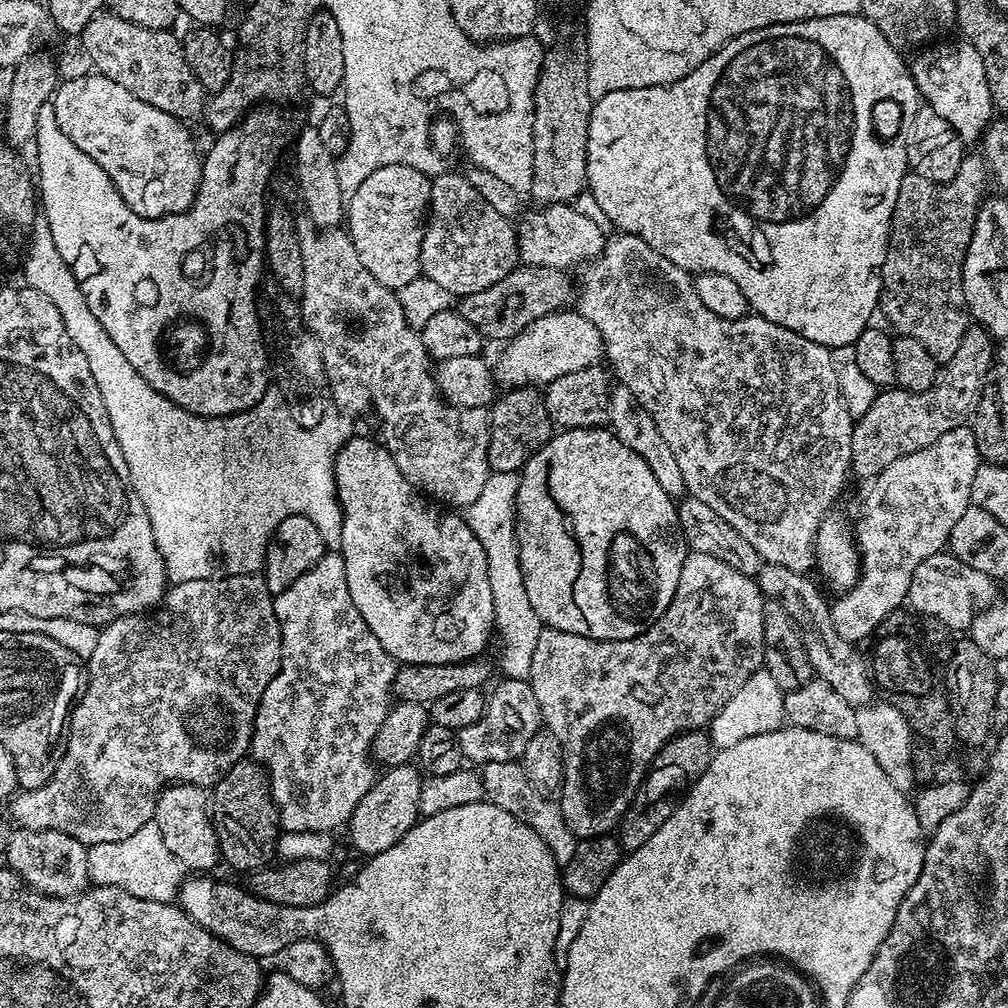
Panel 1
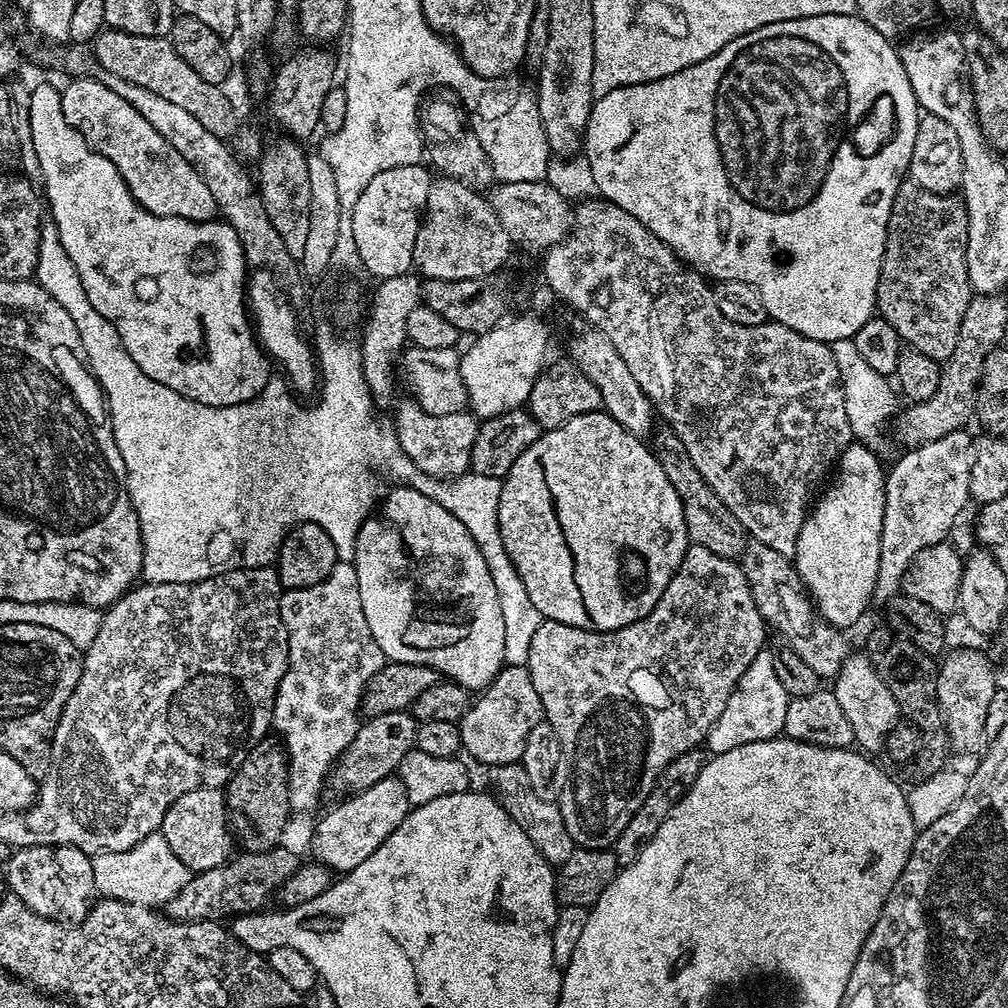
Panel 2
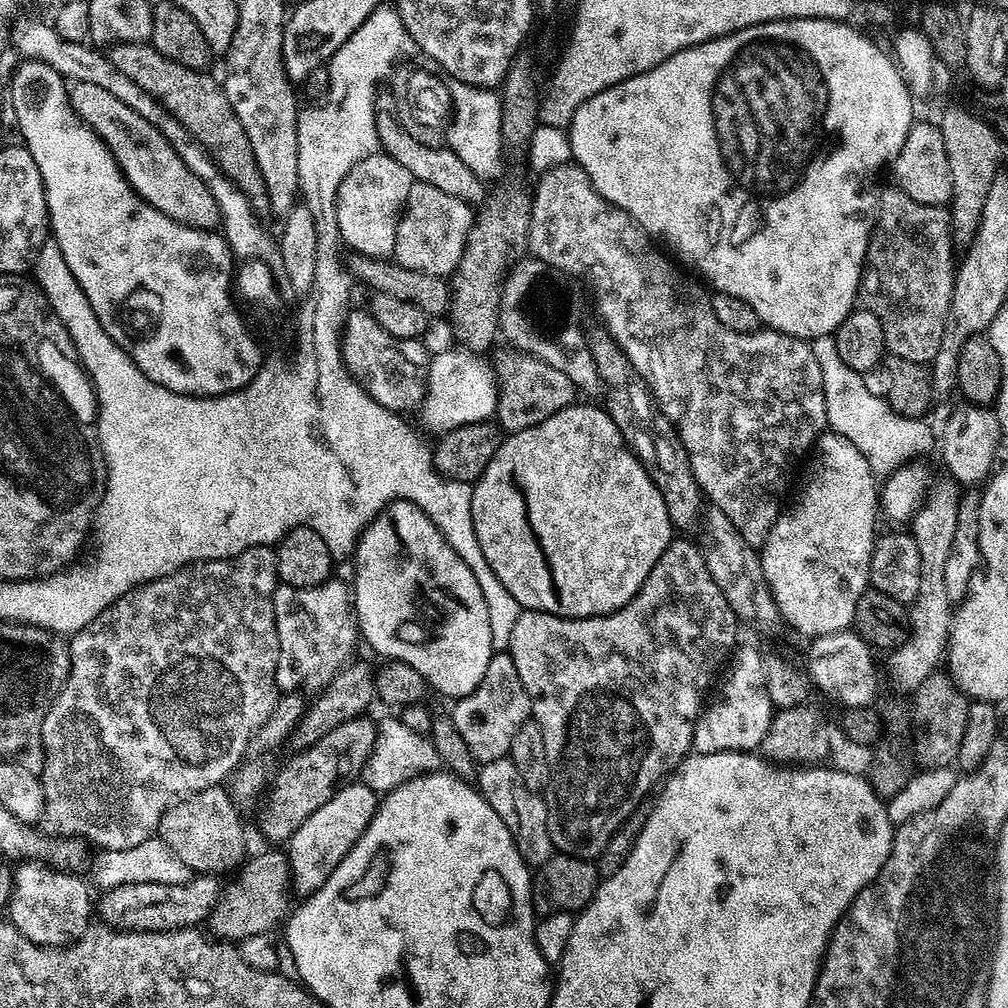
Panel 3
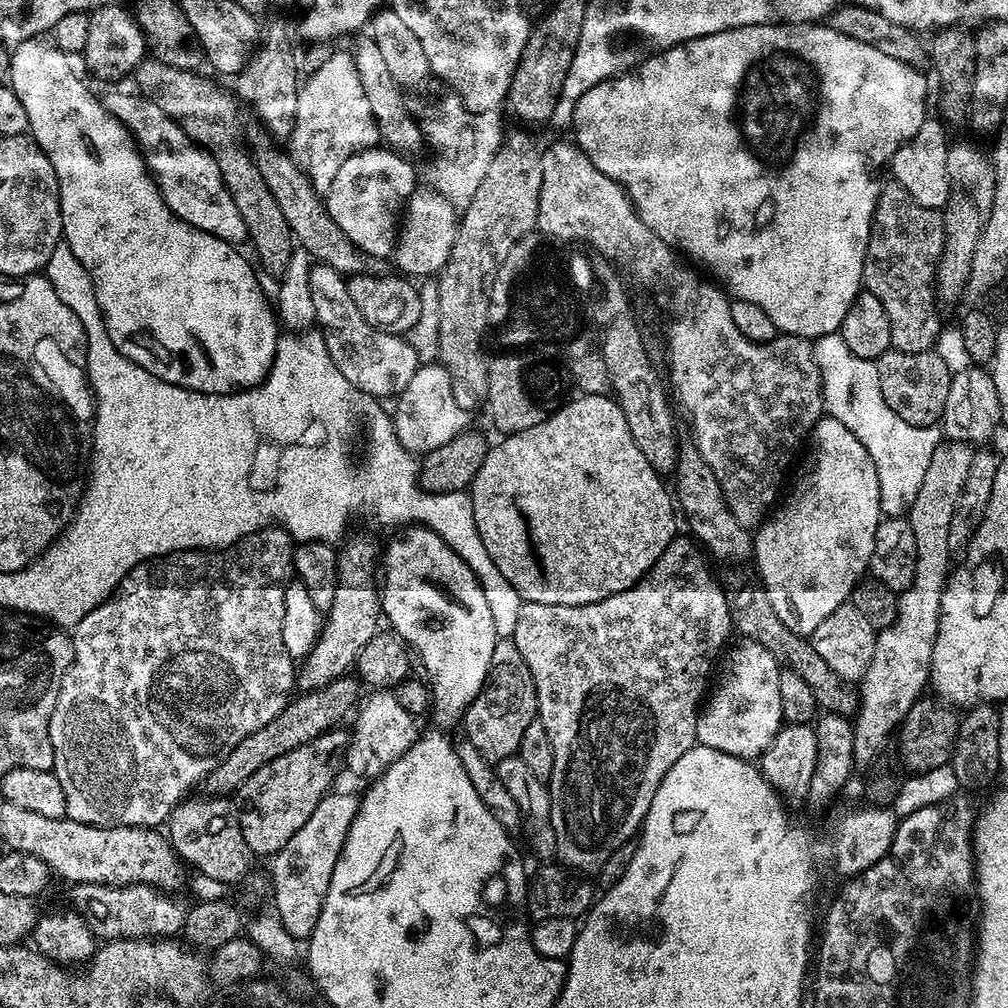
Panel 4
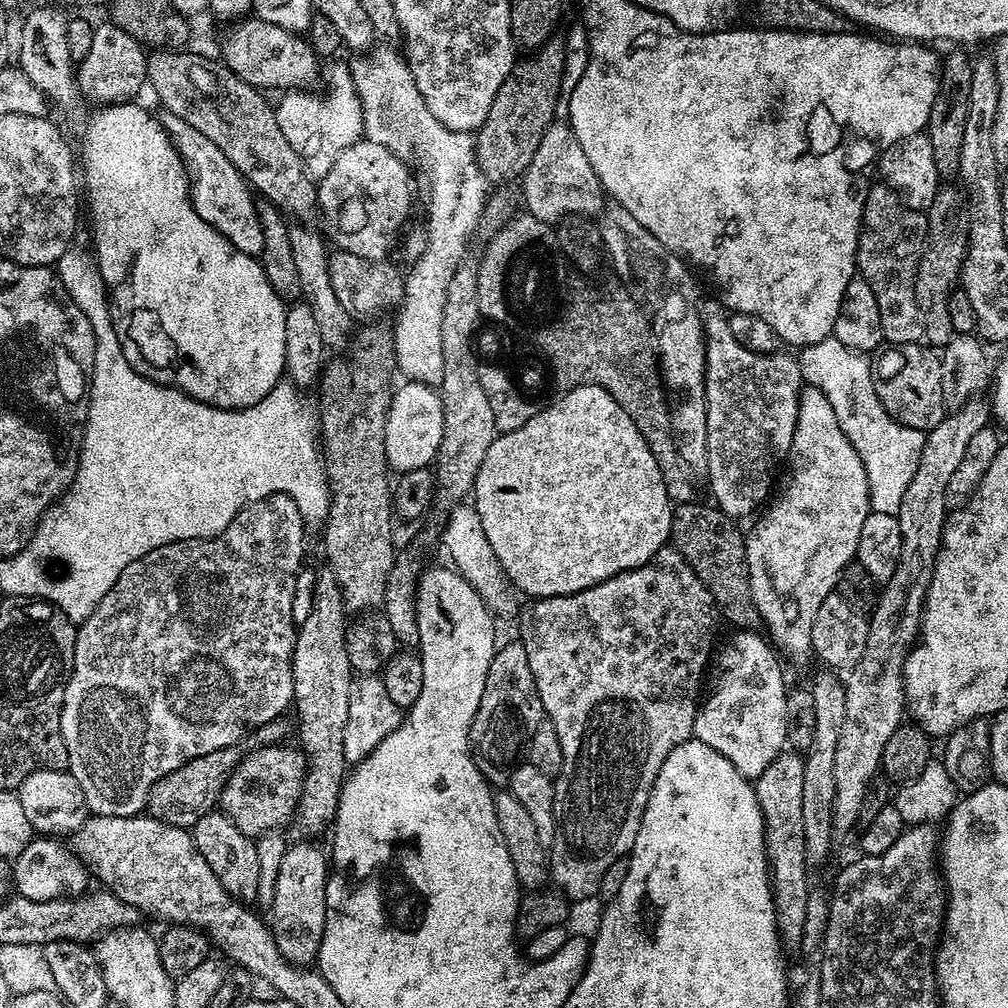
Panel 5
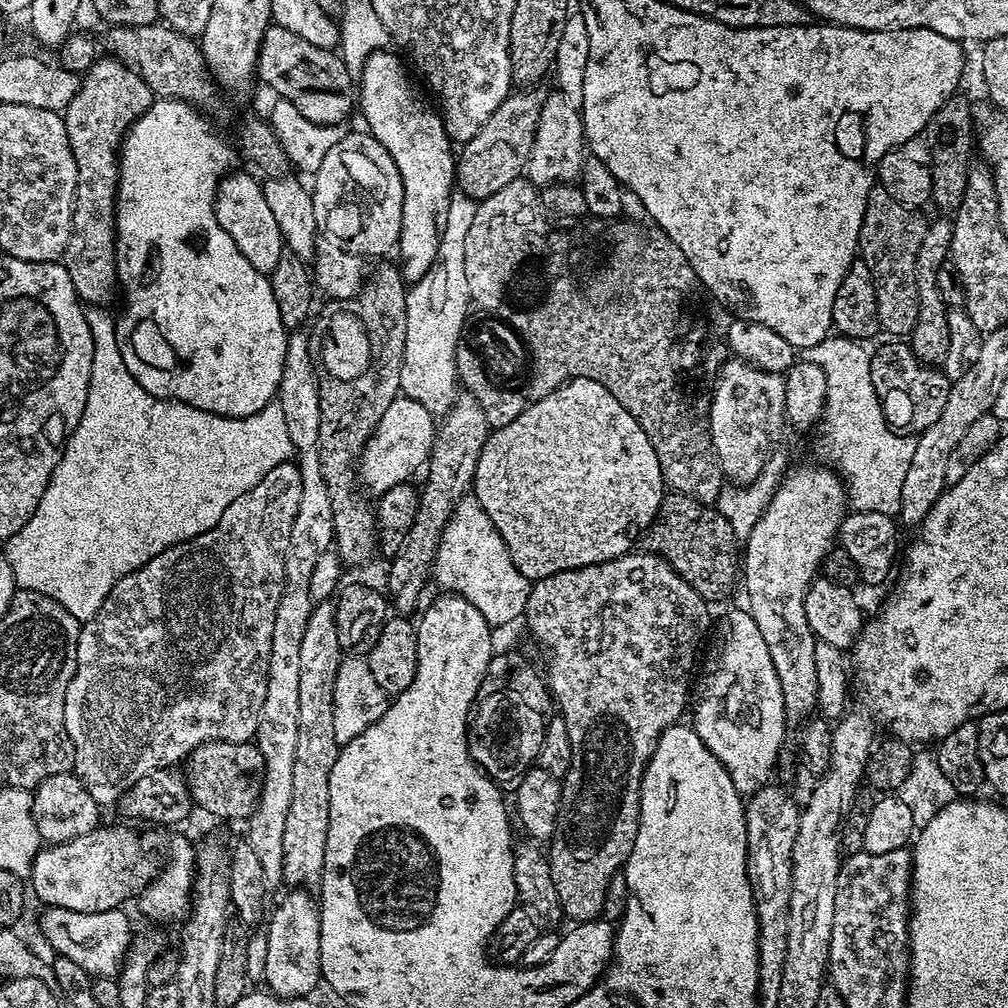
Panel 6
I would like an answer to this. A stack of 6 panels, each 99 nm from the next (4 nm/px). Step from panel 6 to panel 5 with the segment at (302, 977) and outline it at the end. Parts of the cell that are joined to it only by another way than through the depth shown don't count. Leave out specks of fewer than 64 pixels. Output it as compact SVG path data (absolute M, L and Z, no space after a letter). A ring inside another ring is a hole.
M295 842L289 843L286 854L282 858L282 866L278 872L278 882L274 888L274 902L270 909L270 915L273 916L273 920L270 920L270 927L273 934L276 936L278 942L278 948L282 950L283 954L291 964L298 964L301 966L308 966L313 963L320 955L320 943L322 942L322 934L324 933L324 927L326 926L326 886L328 885L328 878L330 875L330 856L327 851L324 852L316 844L295 844Z

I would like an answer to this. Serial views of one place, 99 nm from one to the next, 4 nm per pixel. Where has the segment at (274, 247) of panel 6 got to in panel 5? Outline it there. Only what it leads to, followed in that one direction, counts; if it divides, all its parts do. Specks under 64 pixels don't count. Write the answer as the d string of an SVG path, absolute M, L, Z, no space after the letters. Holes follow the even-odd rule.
M165 111L159 113L158 119L176 151L180 153L184 167L188 169L192 205L198 218L214 226L214 230L218 230L231 244L238 246L242 254L259 257L264 248L262 222L258 203L256 204L257 197L244 175L236 169L234 162L230 162L230 158L226 158L226 154L222 154L222 150L218 150L218 146L214 146L214 142L210 142L210 138L206 138L206 134L194 130L190 122L182 122L182 118Z

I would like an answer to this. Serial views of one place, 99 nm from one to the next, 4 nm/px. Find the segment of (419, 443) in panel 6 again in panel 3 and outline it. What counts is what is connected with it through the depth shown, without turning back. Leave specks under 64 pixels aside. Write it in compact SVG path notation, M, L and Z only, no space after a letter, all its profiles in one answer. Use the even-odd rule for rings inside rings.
M463 346L453 347L431 357L427 388L418 407L421 422L435 434L449 432L464 424L481 424L496 415L498 388L495 367L489 361L487 364L483 355L468 351Z

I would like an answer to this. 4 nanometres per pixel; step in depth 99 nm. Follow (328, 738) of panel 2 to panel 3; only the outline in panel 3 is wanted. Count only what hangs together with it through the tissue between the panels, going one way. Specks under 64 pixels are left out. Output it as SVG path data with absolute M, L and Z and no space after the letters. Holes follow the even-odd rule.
M337 578L312 587L296 587L281 583L272 596L272 609L276 615L276 629L280 653L276 663L276 686L281 693L295 693L304 688L323 690L328 687L340 669L353 659L352 651L358 641L358 625L354 619L354 604L350 599L350 588Z

